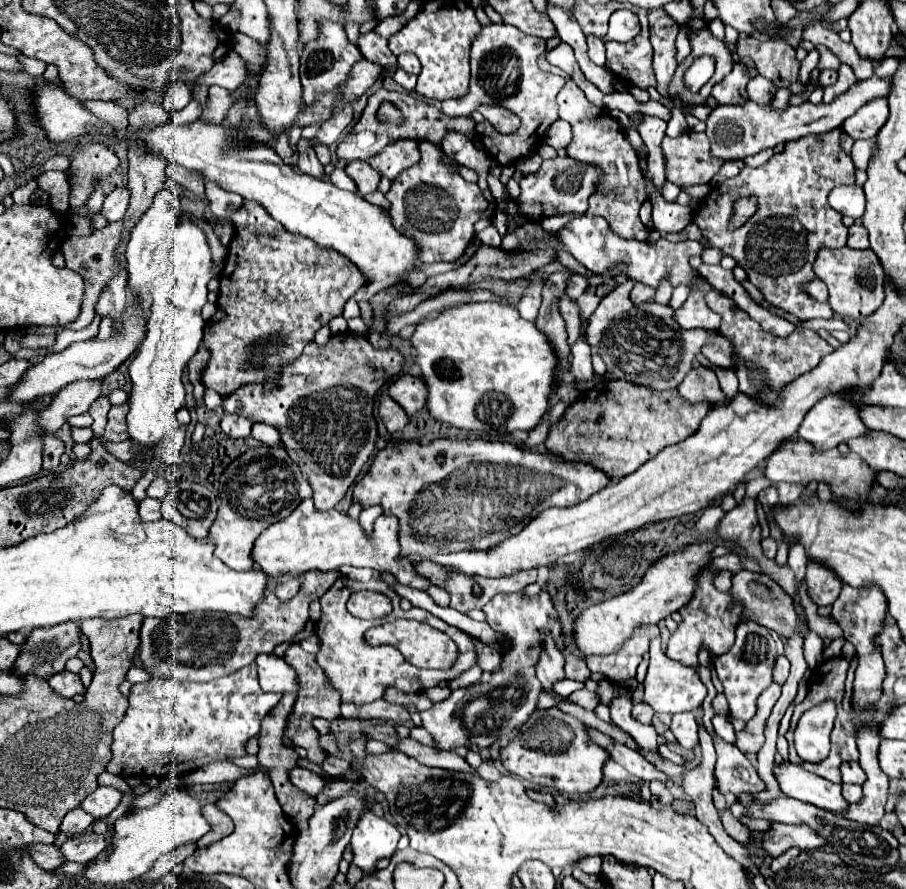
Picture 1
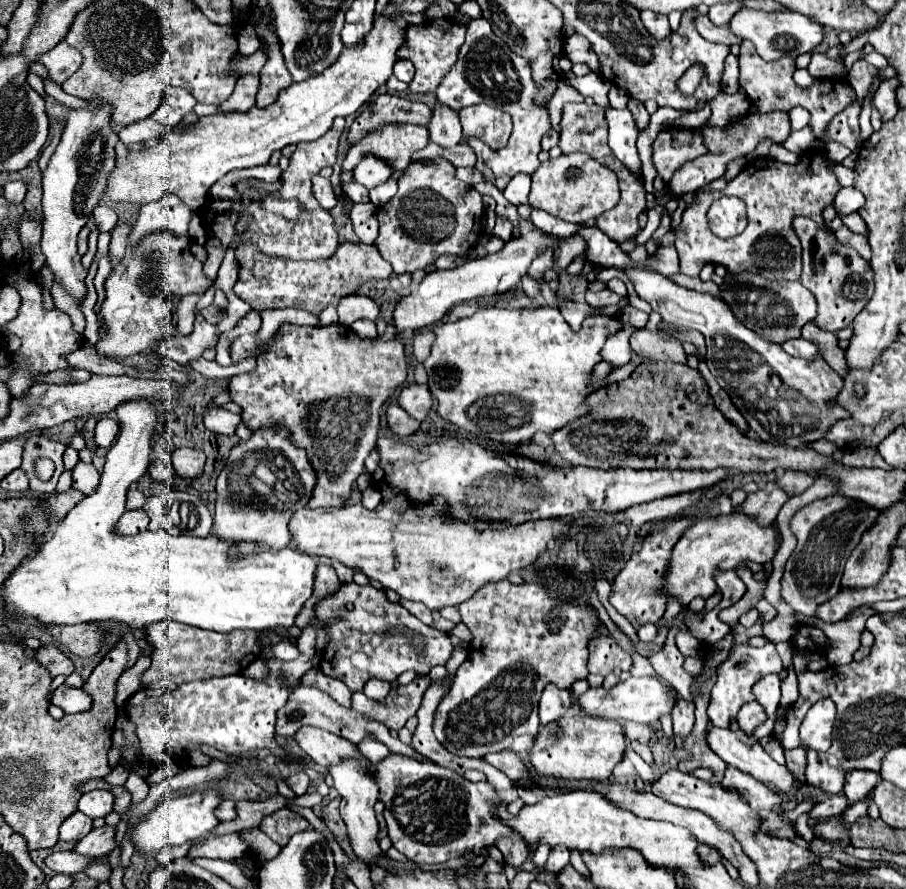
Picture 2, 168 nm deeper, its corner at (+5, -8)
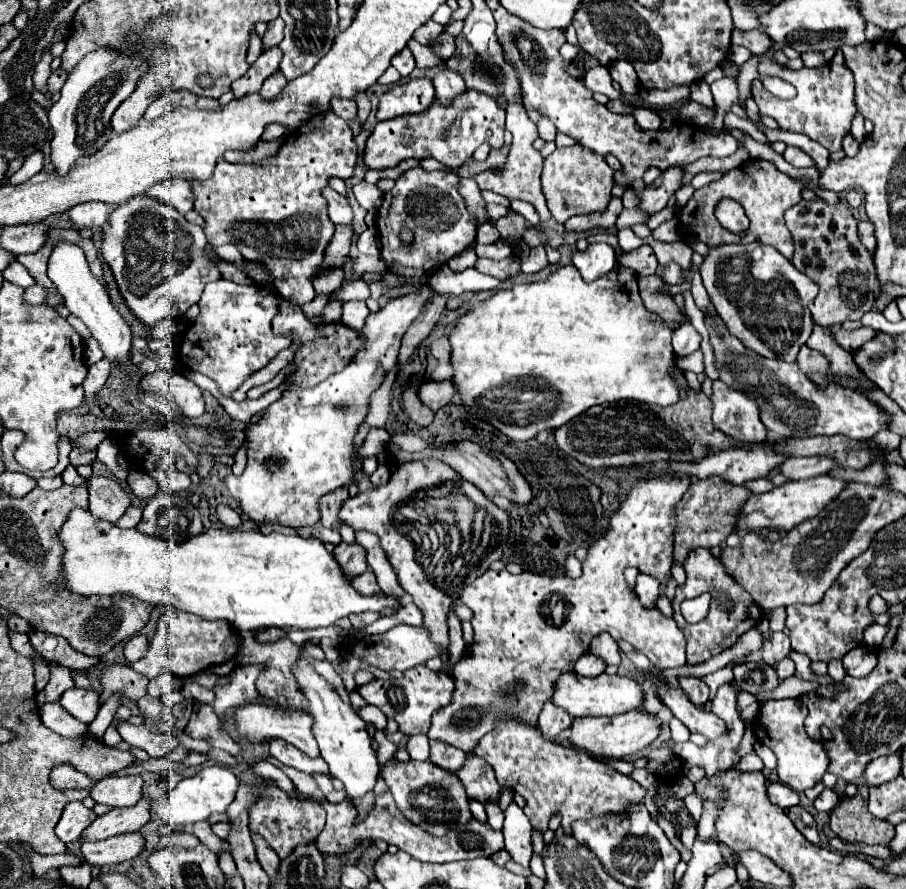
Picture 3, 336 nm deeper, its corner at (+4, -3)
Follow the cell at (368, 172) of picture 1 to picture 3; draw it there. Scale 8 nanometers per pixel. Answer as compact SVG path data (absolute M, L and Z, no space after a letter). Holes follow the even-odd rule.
M474 89L456 95L450 105L442 105L434 99L422 113L378 121L366 143L364 163L368 169L388 169L396 167L404 159L434 157L448 167L462 167L482 143L488 143L494 149L504 145L504 119L506 113L496 105L496 101Z

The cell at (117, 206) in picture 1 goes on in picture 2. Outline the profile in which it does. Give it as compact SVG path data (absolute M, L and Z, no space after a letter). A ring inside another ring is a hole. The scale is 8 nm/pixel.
M97 206L93 210L93 218L95 218L95 226L99 228L99 232L111 232L117 224L117 212L111 206Z

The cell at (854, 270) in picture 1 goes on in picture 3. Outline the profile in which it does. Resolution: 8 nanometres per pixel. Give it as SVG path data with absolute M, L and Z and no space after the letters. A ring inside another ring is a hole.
M820 197L816 201L802 199L786 211L786 227L794 239L792 265L820 287L818 297L810 303L814 323L820 327L832 327L846 319L862 319L862 315L874 307L878 279L872 253L860 243L856 217L848 205L830 205Z

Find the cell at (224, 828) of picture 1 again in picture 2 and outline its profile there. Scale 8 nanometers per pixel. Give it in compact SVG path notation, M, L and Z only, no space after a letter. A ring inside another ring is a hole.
M223 800L217 808L215 808L215 816L225 822L225 820L233 820L235 818L235 802L233 800Z

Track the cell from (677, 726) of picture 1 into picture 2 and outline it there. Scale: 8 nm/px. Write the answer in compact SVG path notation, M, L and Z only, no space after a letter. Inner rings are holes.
M681 700L677 704L677 710L673 710L673 732L677 736L685 738L693 730L693 724L695 724L693 710L695 710L695 704L693 702L685 702L685 700Z

